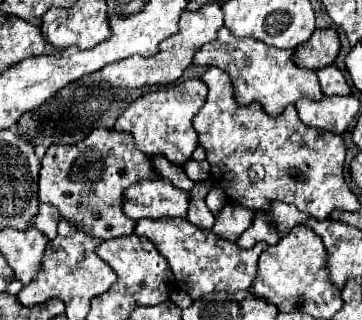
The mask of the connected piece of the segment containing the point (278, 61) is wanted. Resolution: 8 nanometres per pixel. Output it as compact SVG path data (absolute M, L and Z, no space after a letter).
M221 27L219 37L213 43L207 43L195 53L197 65L215 65L219 69L225 69L233 81L235 97L241 105L249 105L257 101L267 115L279 117L287 105L299 101L301 97L321 101L323 91L319 87L317 73L311 69L301 69L293 63L293 49L277 49L269 47L261 41L253 41L249 37L235 37L229 29Z

